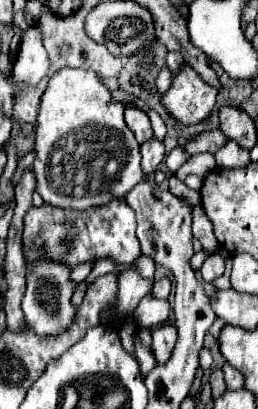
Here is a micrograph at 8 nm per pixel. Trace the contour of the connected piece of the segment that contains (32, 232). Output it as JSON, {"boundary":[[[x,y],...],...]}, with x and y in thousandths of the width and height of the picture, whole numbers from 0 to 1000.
{"boundary":[[[426,491],[426,501],[333,516],[225,511],[178,496],[163,506],[124,506],[93,540],[85,589],[101,633],[132,633],[140,614],[171,609],[186,628],[256,638],[256,648],[271,653],[395,628],[442,628],[442,638],[504,648],[527,628],[543,628],[543,599],[527,584],[527,531],[488,491]]]}

